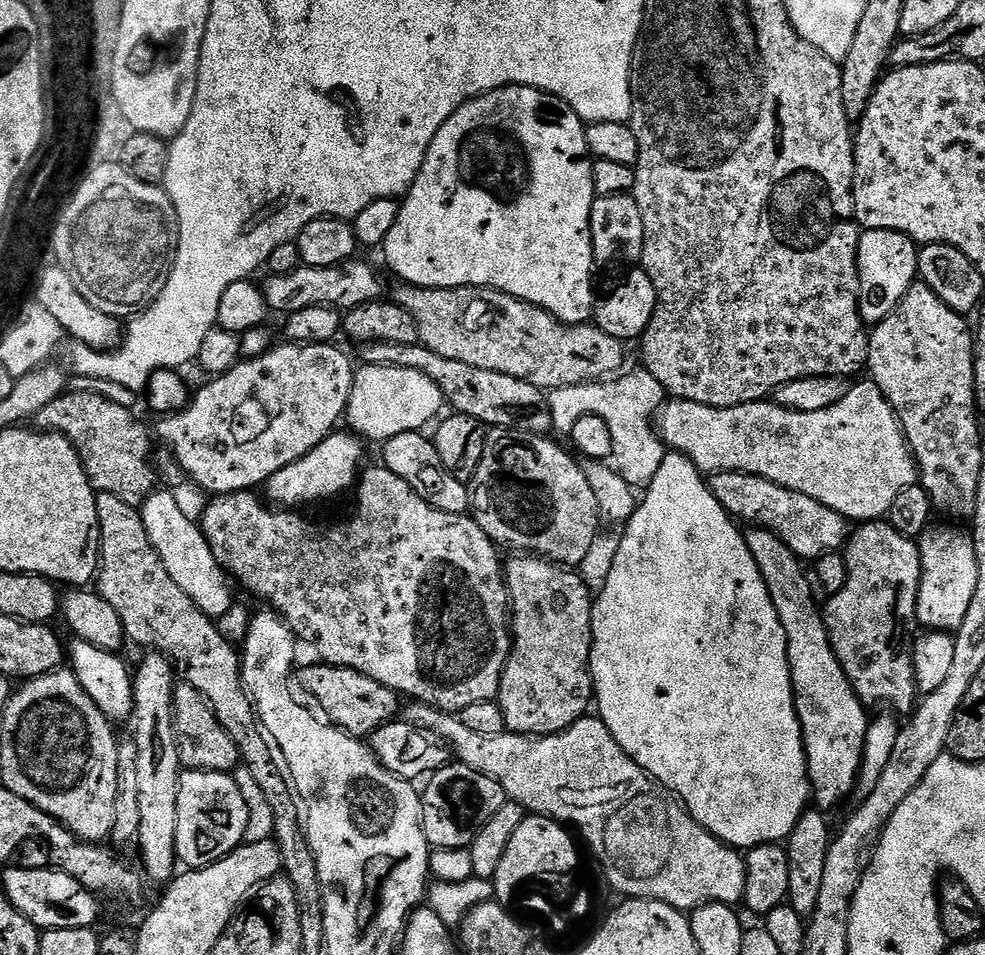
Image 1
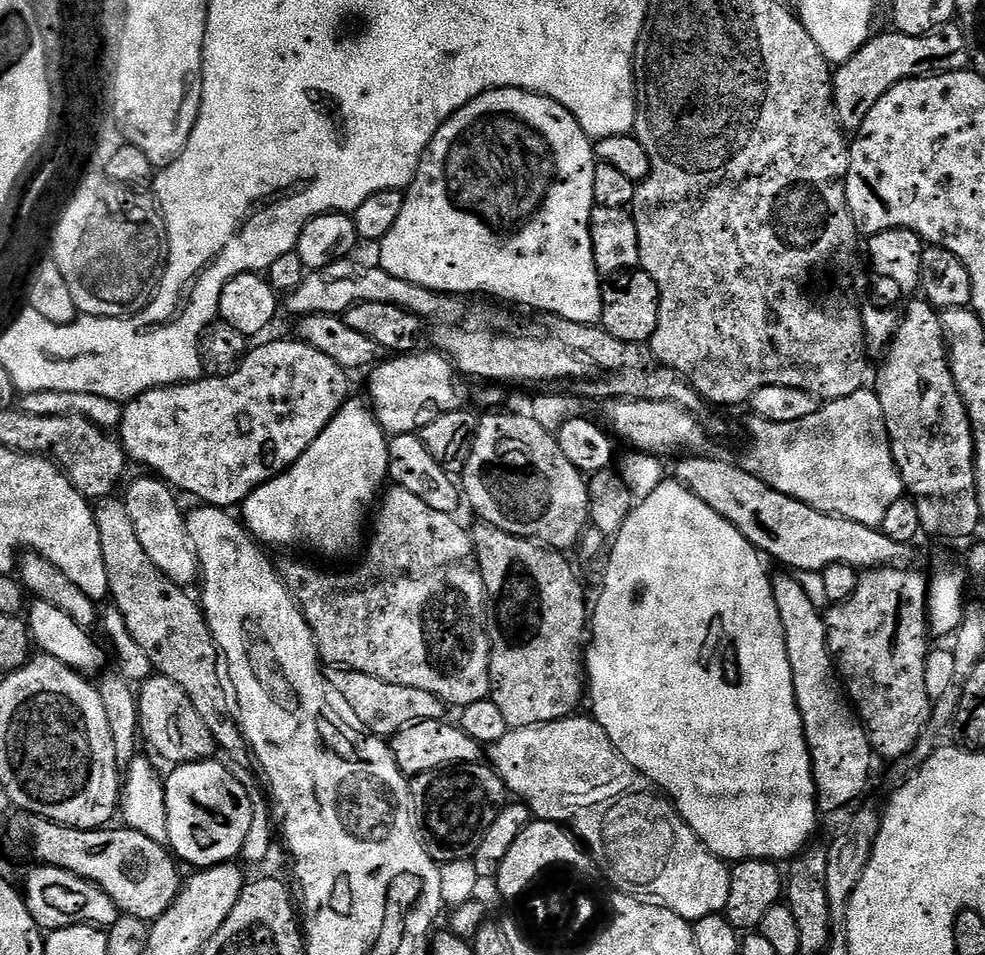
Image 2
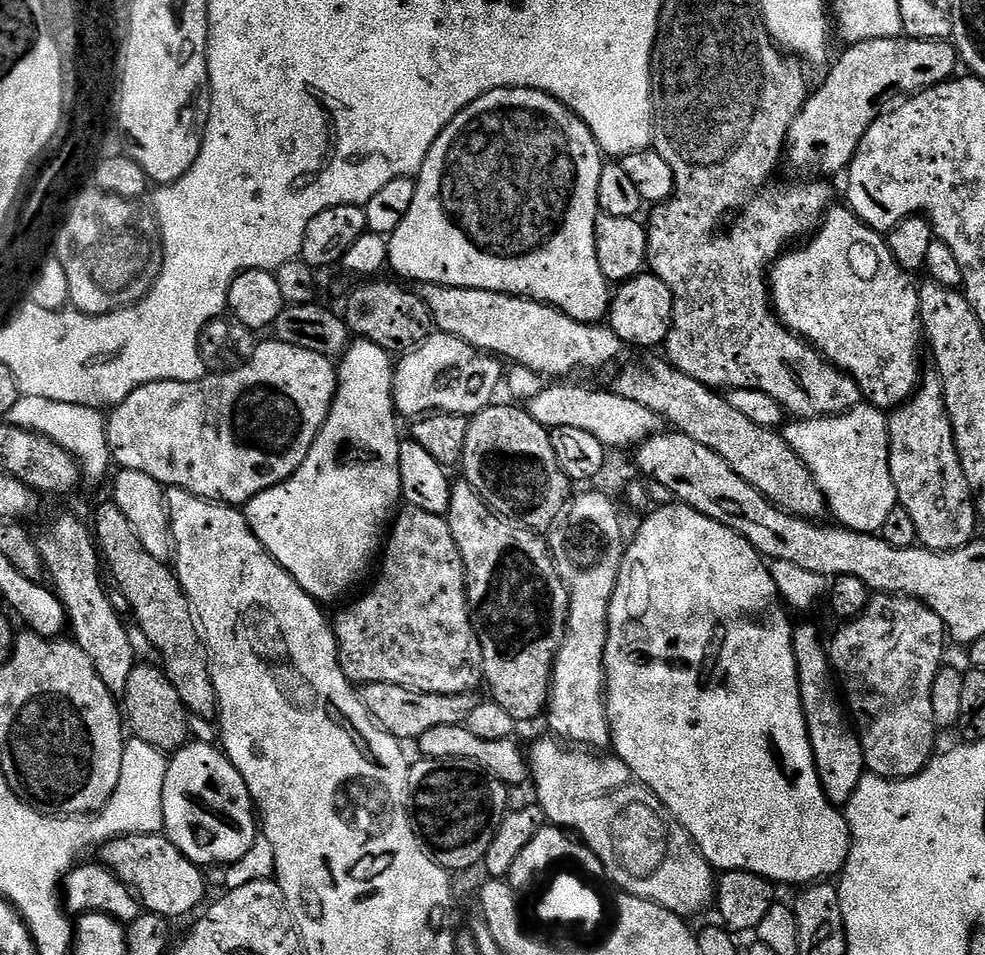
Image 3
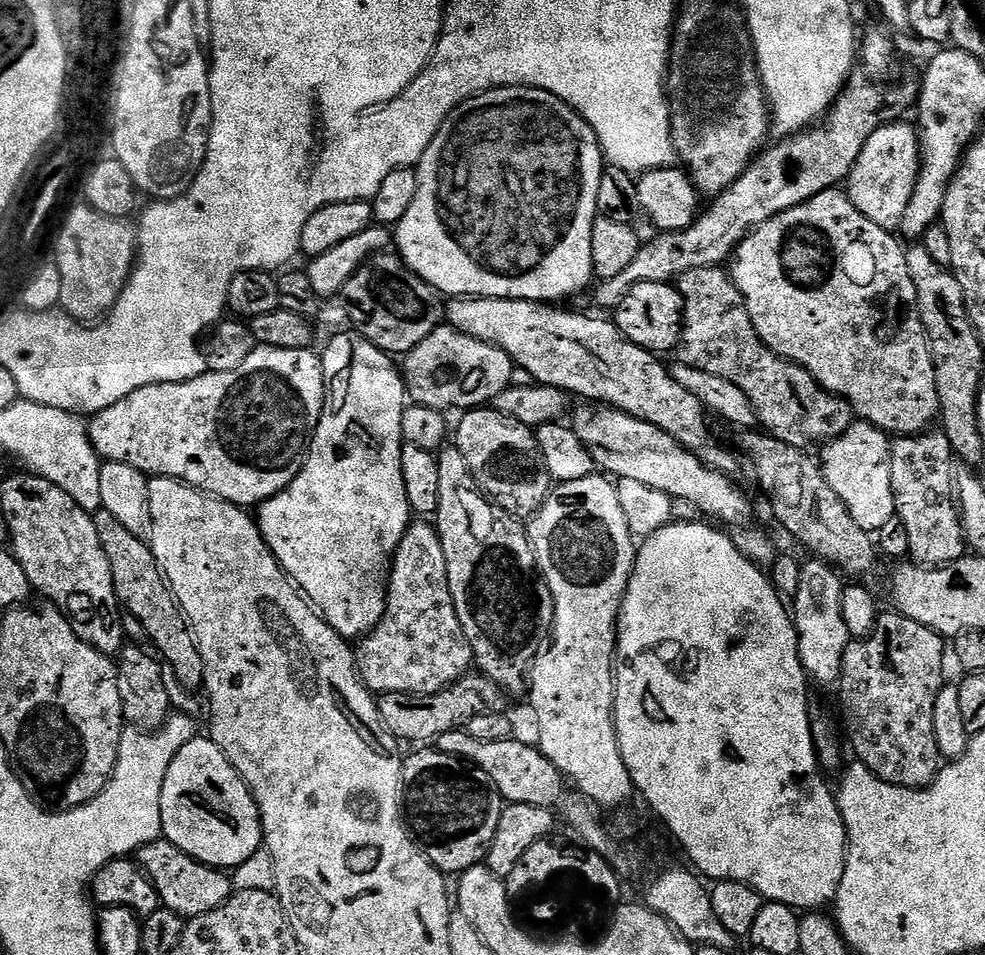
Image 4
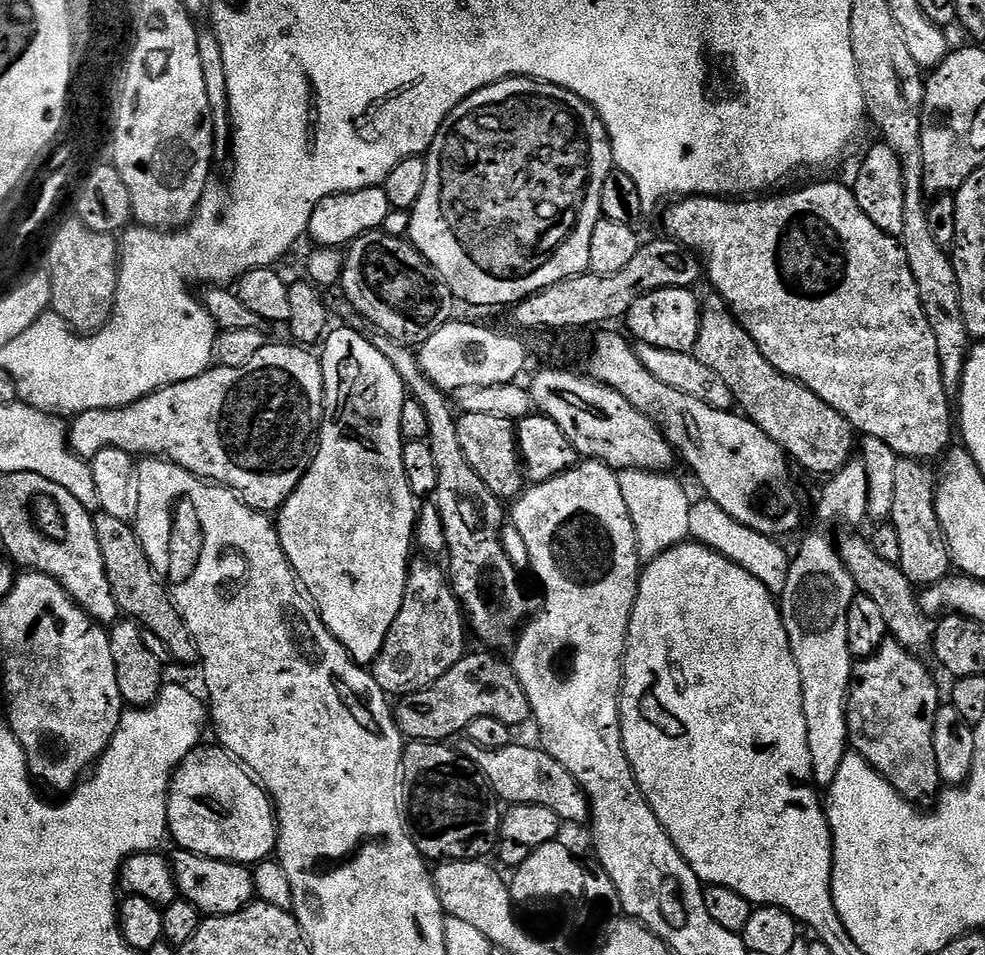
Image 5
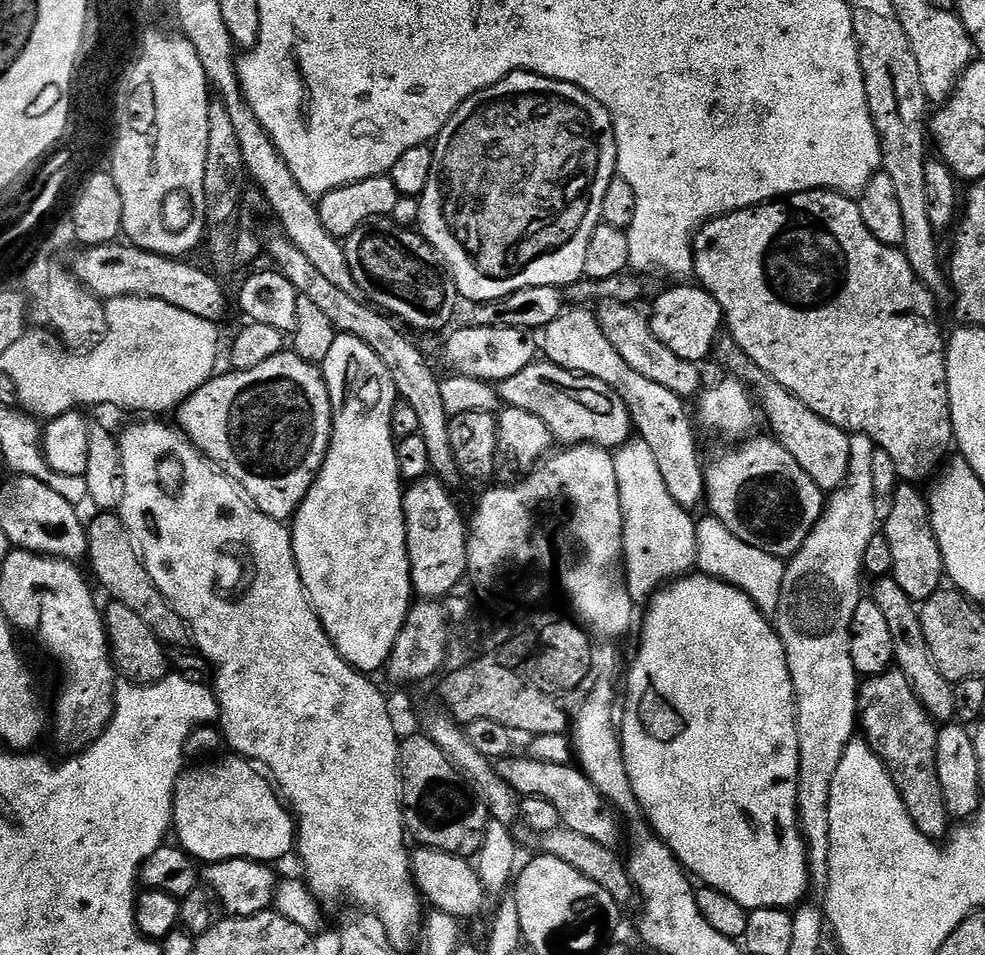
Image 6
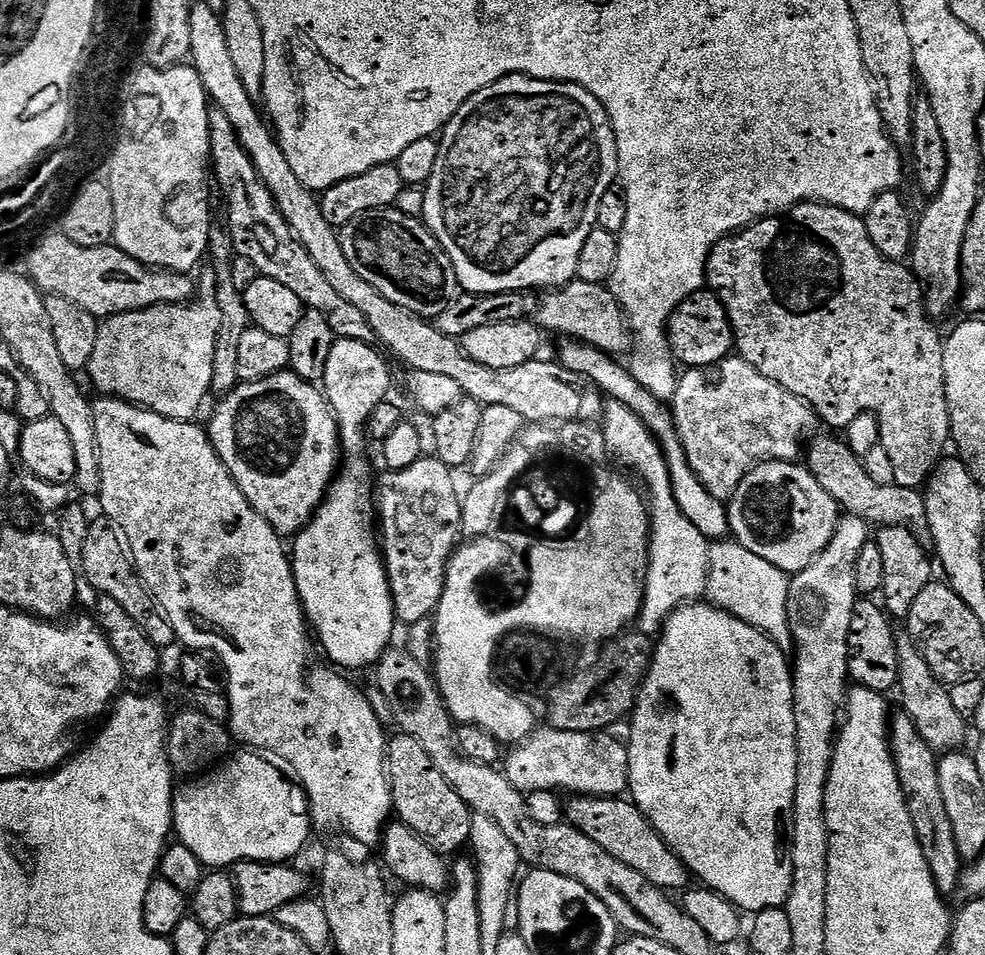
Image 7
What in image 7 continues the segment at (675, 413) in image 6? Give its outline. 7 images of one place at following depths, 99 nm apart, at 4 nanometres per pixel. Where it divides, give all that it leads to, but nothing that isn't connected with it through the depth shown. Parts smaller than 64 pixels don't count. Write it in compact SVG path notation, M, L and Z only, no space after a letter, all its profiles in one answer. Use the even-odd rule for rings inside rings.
M568 340L560 350L558 362L572 373L586 376L600 388L607 397L620 401L634 411L643 420L645 426L658 439L660 448L663 450L667 466L670 469L671 486L674 488L674 498L678 501L679 509L686 514L686 518L696 526L700 533L709 541L723 541L731 535L729 526L727 505L714 498L704 486L693 468L689 464L685 448L681 444L680 435L677 434L675 416L669 405L654 393L645 388L636 378L631 369L624 367L613 360L611 355L585 344L583 341Z

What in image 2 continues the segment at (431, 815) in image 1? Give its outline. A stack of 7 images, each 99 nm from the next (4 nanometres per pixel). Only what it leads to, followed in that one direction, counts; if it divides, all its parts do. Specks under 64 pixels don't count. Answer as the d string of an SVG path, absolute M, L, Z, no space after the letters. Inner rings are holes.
M487 763L453 764L451 768L411 777L410 803L412 819L424 838L426 850L443 866L471 860L478 850L478 842L482 842L482 834L490 830L506 803L506 789L496 769Z

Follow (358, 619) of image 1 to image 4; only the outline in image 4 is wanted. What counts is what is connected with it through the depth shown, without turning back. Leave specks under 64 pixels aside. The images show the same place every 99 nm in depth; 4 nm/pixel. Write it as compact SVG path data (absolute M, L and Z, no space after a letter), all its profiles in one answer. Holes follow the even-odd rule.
M409 523L392 560L392 576L388 580L388 605L384 616L378 626L363 637L359 644L355 649L356 670L364 685L374 694L405 692L411 696L429 696L448 688L454 681L461 680L473 667L472 647L462 630L462 622L458 622L458 614L450 594L446 554L442 552L440 536L431 523Z

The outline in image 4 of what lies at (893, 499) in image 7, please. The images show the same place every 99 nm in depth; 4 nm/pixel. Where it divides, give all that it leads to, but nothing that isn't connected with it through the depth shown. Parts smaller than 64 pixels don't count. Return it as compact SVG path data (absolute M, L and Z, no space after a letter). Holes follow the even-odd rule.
M723 267L690 270L679 277L678 287L684 299L684 329L680 335L679 363L706 370L706 374L718 374L718 378L734 382L734 386L738 386L738 390L742 390L742 394L746 394L751 402L757 421L771 435L795 448L812 450L815 444L823 446L829 440L836 440L853 424L854 413L848 401L841 396L833 396L806 368L792 360L785 360L764 345L750 318L743 294Z

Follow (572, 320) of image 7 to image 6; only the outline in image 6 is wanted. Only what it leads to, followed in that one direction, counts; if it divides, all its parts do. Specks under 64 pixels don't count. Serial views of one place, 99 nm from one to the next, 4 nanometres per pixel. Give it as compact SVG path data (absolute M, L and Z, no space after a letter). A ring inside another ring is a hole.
M604 302L599 305L600 310L595 313L598 323L602 328L602 333L606 334L606 338L610 340L618 354L622 356L645 378L650 378L653 382L658 382L661 386L666 386L668 390L672 390L674 394L683 398L699 397L702 391L702 383L700 384L700 364L691 364L685 360L680 360L678 354L674 354L670 350L666 350L666 346L662 346L662 342L658 342L658 338L654 338L652 333L652 325L649 317L639 312L639 307L630 304L614 304Z

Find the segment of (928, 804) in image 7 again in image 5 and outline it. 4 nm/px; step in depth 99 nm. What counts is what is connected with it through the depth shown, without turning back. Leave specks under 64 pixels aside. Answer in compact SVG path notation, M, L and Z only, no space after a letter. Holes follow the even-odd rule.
M889 638L873 656L855 665L848 693L848 742L851 751L890 782L895 792L909 802L921 802L942 788L938 758L934 758L934 718L942 699L935 678L912 656Z

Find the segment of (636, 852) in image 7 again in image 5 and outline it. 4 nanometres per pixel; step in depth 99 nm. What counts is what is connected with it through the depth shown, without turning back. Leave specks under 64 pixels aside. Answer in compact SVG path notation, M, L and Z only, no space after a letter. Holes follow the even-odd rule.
M471 742L465 745L465 748L462 748L463 755L474 762L475 767L488 777L488 785L505 805L546 806L554 810L554 814L558 814L561 821L568 823L569 820L572 824L580 824L583 820L585 823L589 819L588 796L581 790L579 782L570 774L570 770L566 770L566 766L558 763L549 752L544 751L543 747L527 748L524 744L513 742L507 744L505 748L491 752Z

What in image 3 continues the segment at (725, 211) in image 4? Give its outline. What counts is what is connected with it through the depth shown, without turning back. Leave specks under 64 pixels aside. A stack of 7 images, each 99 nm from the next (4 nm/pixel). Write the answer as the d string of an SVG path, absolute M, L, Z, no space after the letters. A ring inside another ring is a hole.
M905 35L894 38L874 38L873 41L849 43L845 52L831 61L832 69L824 76L820 89L813 91L804 101L804 109L797 114L788 131L786 164L796 172L805 172L808 178L832 178L835 172L843 173L851 164L866 130L882 115L882 107L887 100L915 96L935 84L953 79L952 72L958 68L956 49L948 40L914 40Z

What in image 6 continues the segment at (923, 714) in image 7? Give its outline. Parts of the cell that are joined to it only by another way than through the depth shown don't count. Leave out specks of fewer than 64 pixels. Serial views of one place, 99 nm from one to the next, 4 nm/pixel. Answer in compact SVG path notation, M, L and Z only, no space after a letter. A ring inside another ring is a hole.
M880 578L875 584L874 599L876 605L886 614L886 622L890 622L890 634L896 643L895 663L899 671L906 674L919 700L923 702L924 708L934 720L951 721L956 716L955 687L949 680L942 678L933 655L928 652L926 634L922 632L920 625L920 613L914 607L913 600L908 597L906 590L902 590L902 586L898 586L895 578Z

